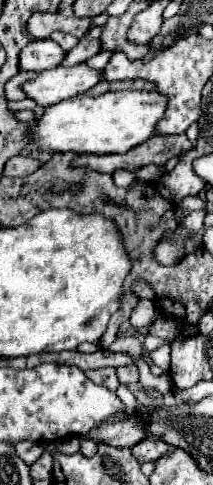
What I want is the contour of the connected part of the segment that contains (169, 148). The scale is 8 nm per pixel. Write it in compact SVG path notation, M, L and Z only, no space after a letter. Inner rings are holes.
M154 134L146 142L138 144L136 148L124 152L124 154L84 154L84 158L76 158L72 166L88 166L96 172L108 172L112 174L118 168L136 170L146 164L164 166L170 158L180 156L192 148L192 142L186 138L186 134L166 136L166 134Z

